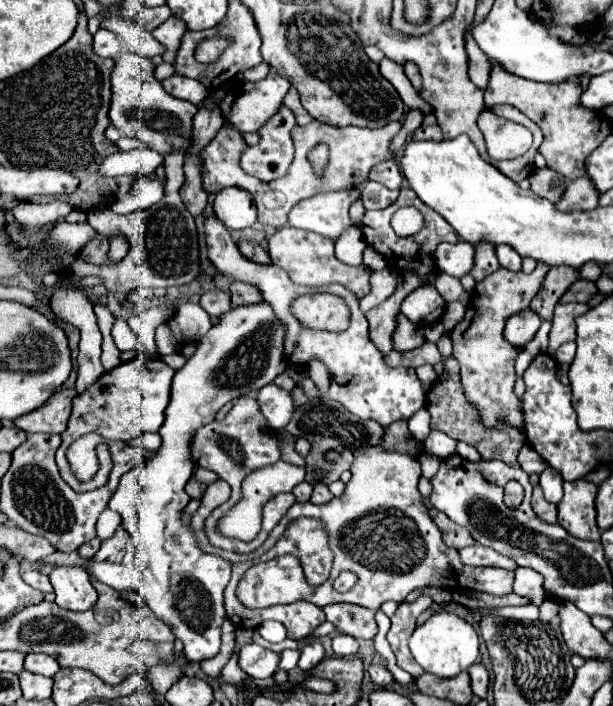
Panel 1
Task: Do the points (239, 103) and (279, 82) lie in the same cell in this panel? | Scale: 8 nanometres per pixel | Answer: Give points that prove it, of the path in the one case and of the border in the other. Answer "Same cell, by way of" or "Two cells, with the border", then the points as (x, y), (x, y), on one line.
Same cell, by way of (265, 100)

